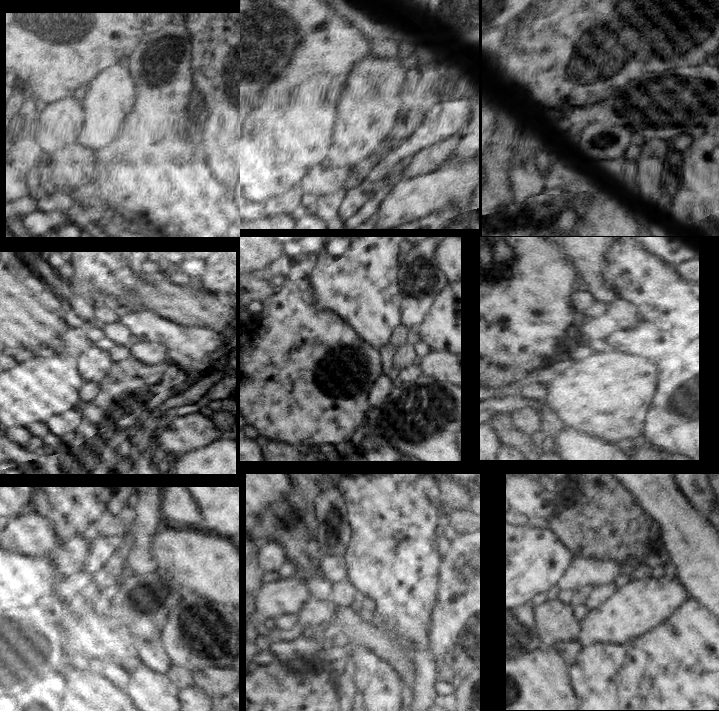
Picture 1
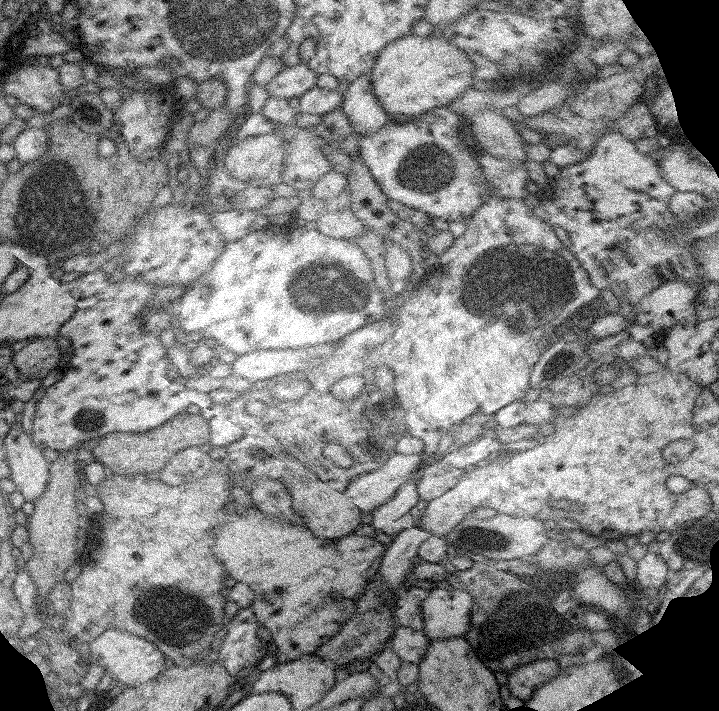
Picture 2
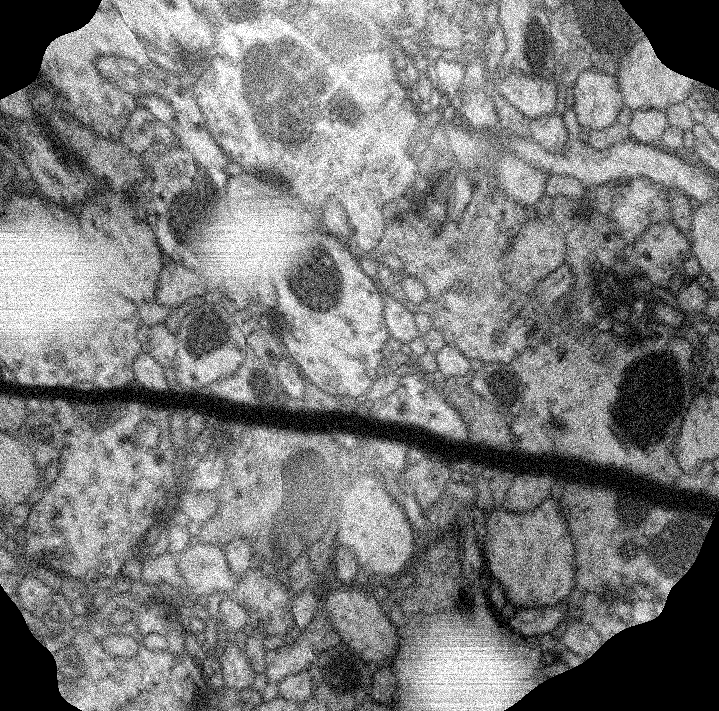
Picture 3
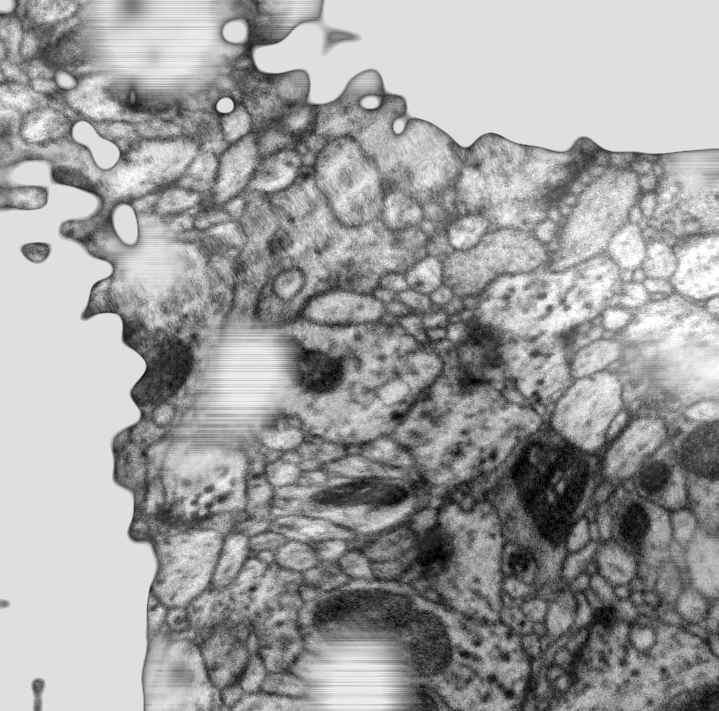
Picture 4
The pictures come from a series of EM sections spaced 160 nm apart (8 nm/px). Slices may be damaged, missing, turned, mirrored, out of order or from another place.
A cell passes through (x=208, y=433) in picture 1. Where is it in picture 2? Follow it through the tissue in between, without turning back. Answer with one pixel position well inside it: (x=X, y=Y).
(x=38, y=358)

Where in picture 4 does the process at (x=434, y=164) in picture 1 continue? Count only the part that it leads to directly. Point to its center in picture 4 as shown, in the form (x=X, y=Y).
(x=312, y=236)

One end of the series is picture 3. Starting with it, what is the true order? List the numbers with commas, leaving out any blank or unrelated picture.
3, 2, 4, 1

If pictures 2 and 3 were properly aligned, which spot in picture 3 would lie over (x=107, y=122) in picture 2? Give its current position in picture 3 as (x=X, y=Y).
(x=216, y=482)

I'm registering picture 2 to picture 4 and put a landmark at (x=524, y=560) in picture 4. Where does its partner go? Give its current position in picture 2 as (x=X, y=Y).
(x=91, y=121)

